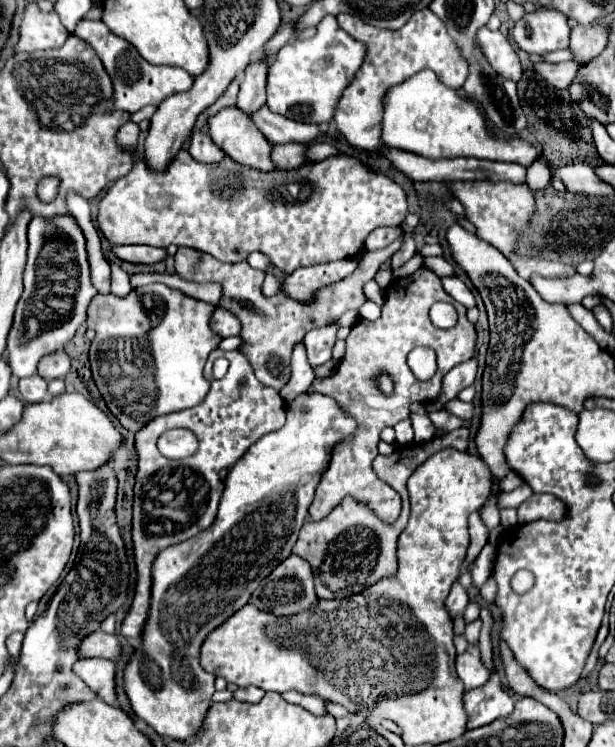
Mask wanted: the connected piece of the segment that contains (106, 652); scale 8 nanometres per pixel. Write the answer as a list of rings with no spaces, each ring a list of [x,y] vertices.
[[[94,631],[78,645],[78,657],[102,657],[102,659],[116,659],[120,655],[120,643],[116,635]]]

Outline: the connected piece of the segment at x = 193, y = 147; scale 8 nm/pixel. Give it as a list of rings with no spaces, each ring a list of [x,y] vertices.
[[[194,133],[188,153],[200,163],[220,163],[224,159],[224,151],[220,147],[212,145],[210,137],[204,133]]]

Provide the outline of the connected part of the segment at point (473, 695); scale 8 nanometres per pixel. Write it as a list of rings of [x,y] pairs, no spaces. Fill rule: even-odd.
[[[498,673],[490,677],[482,687],[464,693],[464,711],[468,713],[466,729],[484,727],[500,717],[506,717],[514,709],[514,699],[502,689]]]

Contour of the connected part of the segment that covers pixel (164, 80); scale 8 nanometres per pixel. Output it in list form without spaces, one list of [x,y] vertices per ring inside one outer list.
[[[80,21],[76,25],[74,35],[78,35],[82,41],[86,41],[96,55],[100,57],[104,69],[108,71],[114,87],[114,109],[116,111],[128,111],[136,113],[138,109],[146,105],[160,105],[162,99],[166,99],[172,93],[184,92],[192,87],[192,77],[184,69],[176,67],[158,67],[140,57],[136,53],[134,45],[128,45],[122,37],[116,37],[102,21]]]

